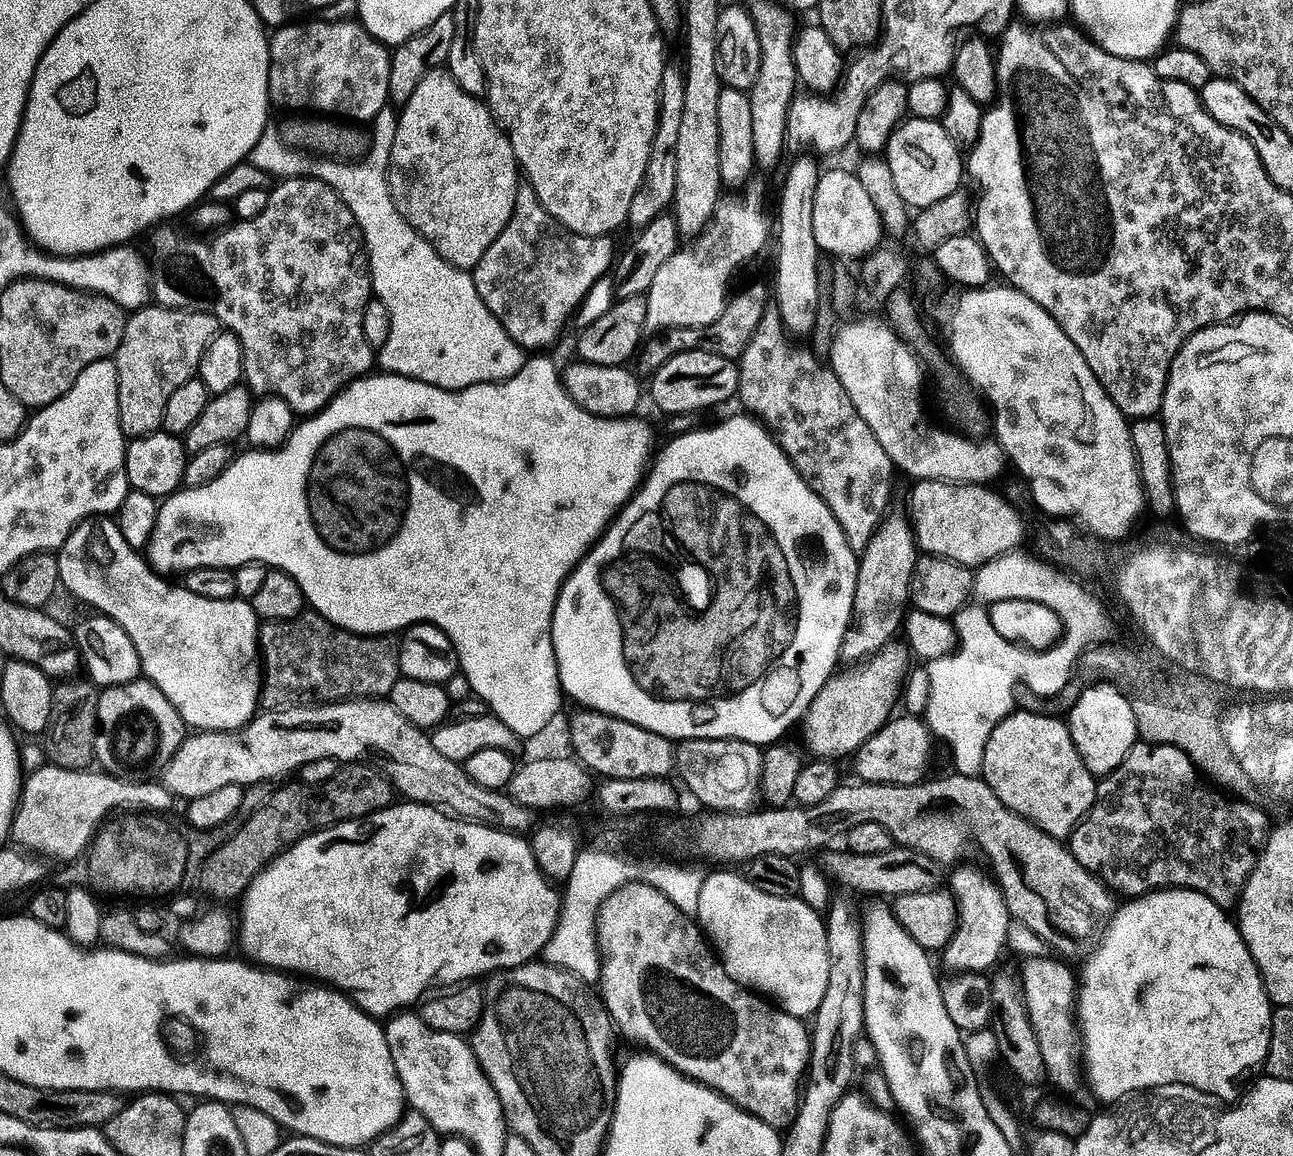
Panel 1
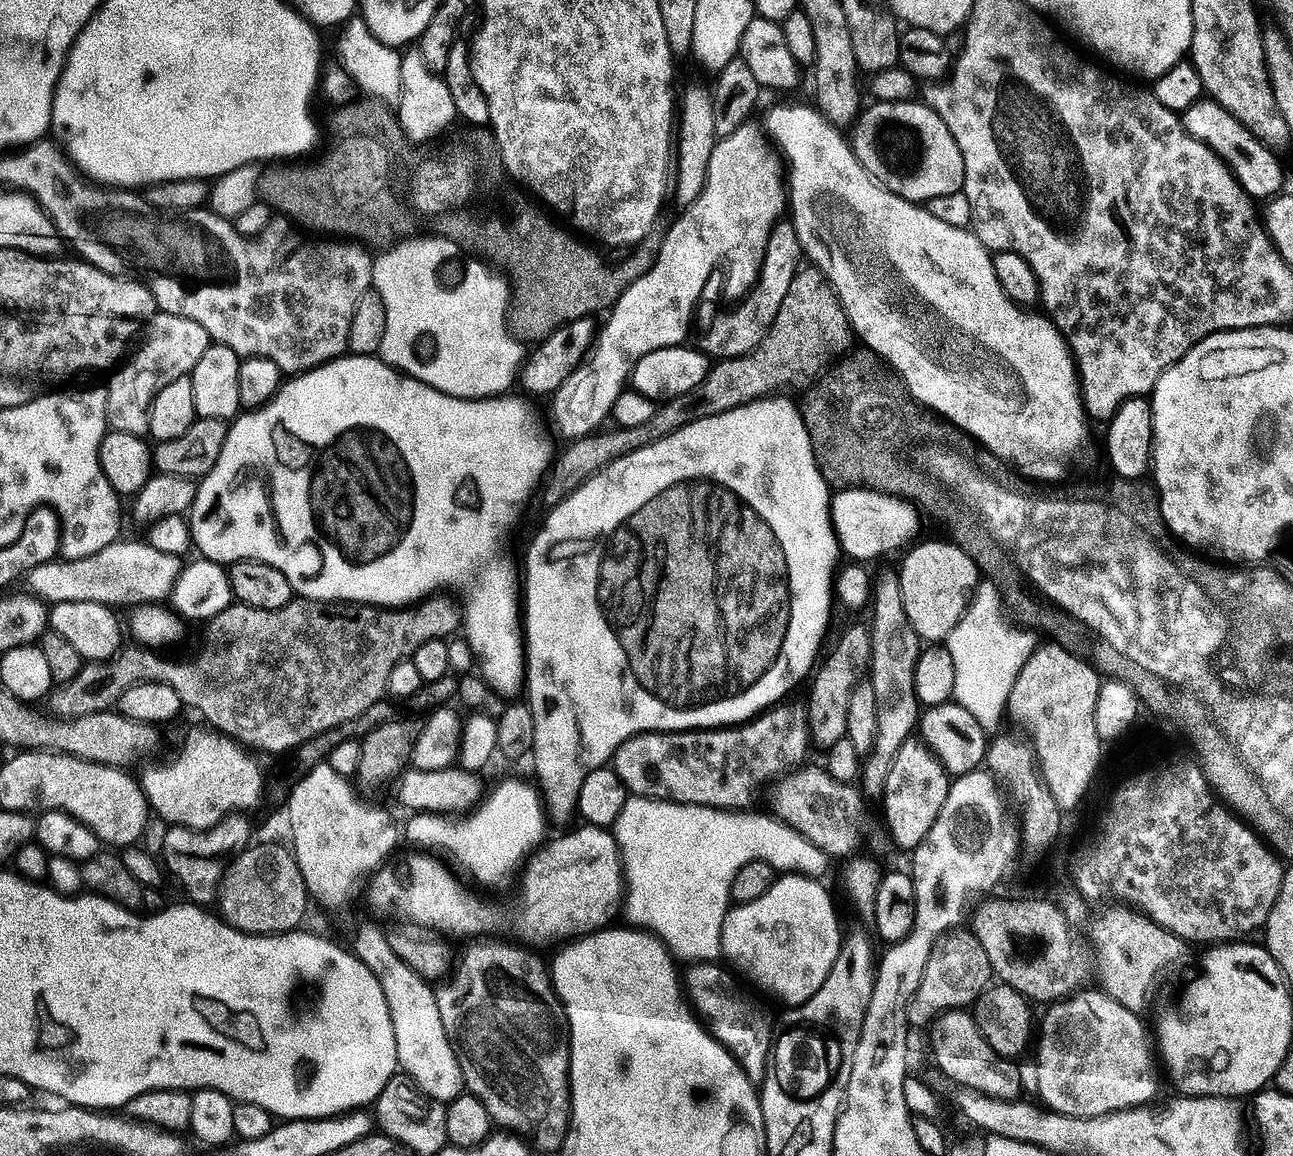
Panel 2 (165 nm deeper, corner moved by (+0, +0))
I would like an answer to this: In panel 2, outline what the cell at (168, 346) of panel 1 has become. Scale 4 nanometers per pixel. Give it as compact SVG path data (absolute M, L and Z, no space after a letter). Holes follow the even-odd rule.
M163 314L153 316L130 355L111 373L112 381L106 384L109 429L122 434L147 437L151 430L151 406L158 394L172 382L178 381L178 378L191 376L202 354L206 354L213 343L210 334L206 334L206 330L202 330L202 326L198 326L198 322L190 318Z

